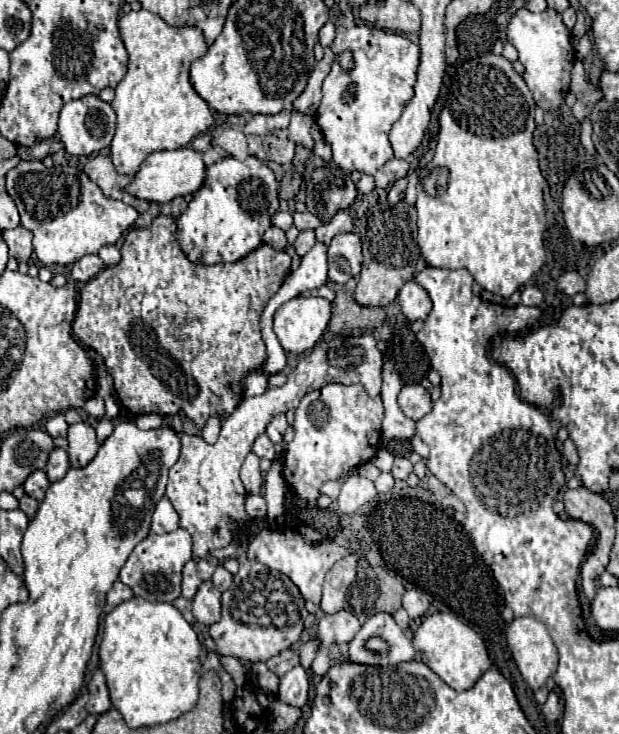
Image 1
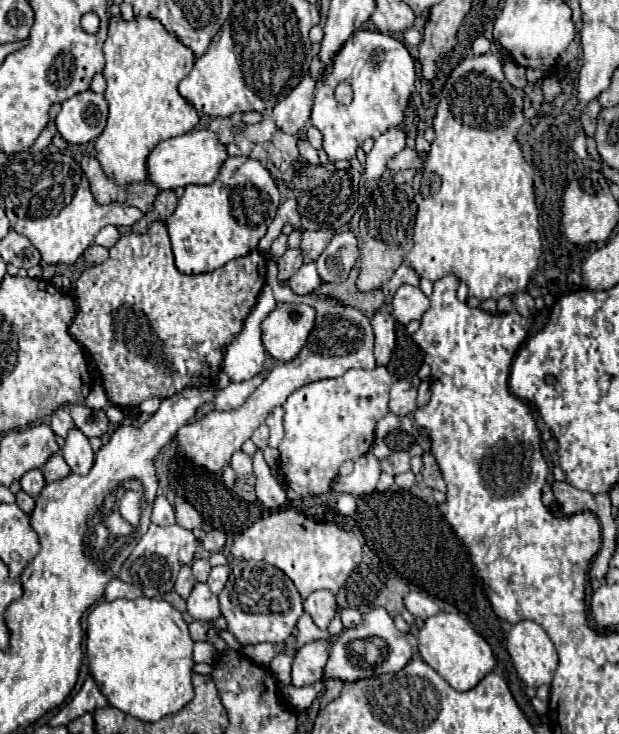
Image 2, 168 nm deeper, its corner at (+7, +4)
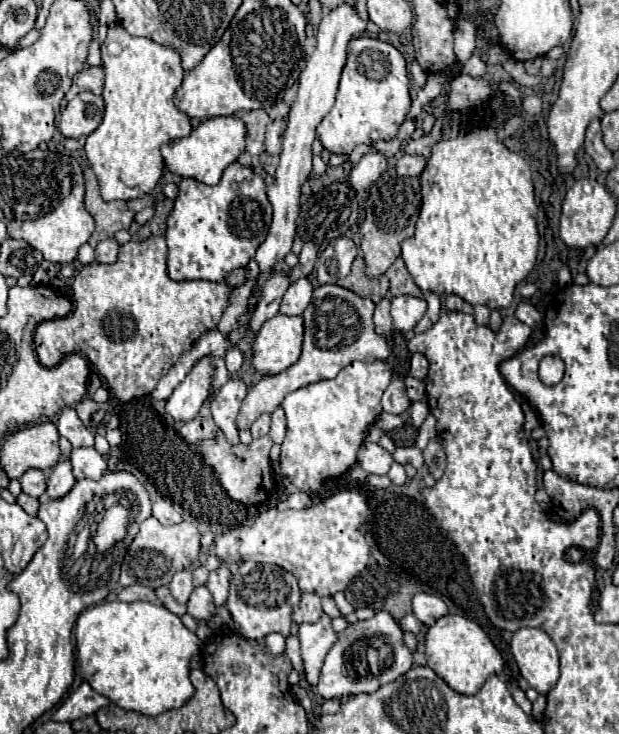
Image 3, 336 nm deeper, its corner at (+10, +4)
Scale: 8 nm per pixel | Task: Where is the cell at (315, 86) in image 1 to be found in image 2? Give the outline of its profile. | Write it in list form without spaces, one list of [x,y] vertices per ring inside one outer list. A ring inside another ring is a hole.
[[[306,75],[300,81],[300,85],[294,87],[294,91],[274,107],[272,119],[280,131],[288,135],[296,135],[298,131],[304,129],[304,125],[310,119],[314,89],[316,89],[316,81],[310,75]]]

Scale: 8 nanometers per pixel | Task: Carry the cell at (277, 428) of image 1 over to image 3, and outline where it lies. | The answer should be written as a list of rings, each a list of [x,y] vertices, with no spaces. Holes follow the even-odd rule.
[[[277,407],[273,413],[271,413],[271,431],[269,431],[269,437],[273,439],[273,443],[283,443],[285,439],[285,413],[281,407]]]

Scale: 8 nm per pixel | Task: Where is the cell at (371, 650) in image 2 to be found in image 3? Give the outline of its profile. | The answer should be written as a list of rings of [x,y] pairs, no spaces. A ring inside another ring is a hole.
[[[377,611],[371,619],[355,621],[337,635],[335,645],[325,657],[317,689],[323,699],[373,693],[381,685],[395,681],[399,675],[407,673],[411,665],[413,657],[403,643],[401,627],[393,621],[393,617],[387,611]]]

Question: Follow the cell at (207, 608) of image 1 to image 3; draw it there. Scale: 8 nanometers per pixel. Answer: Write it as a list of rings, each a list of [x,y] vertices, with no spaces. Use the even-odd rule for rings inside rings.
[[[195,587],[195,591],[191,593],[189,601],[187,601],[187,615],[191,615],[193,619],[211,619],[211,615],[215,613],[215,603],[213,597],[209,593],[207,587]]]

